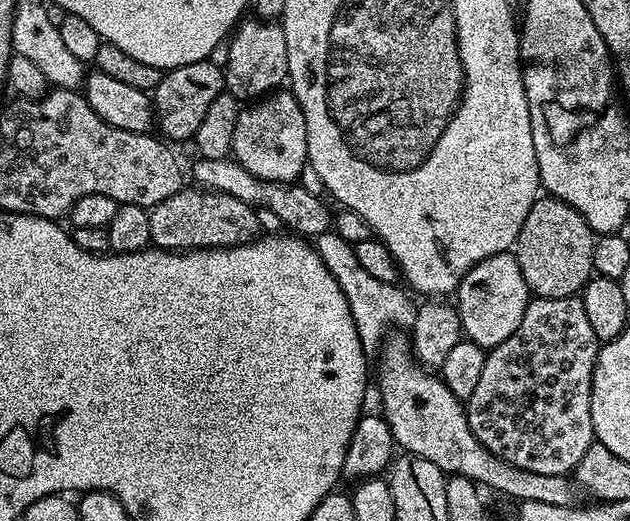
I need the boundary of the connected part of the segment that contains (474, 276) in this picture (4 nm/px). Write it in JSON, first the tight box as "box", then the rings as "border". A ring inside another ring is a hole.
{"box":[455,251,531,348],"border":[[[504,251],[479,261],[461,279],[455,292],[455,306],[461,318],[464,338],[483,348],[498,347],[523,321],[531,292],[519,269],[516,254]]]}

